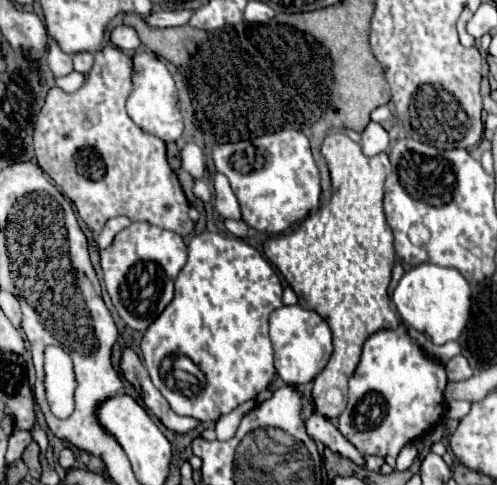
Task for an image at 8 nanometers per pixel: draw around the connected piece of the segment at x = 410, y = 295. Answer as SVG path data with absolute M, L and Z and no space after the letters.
M420 264L410 268L400 284L394 290L392 302L404 324L416 328L418 332L426 334L434 344L442 346L446 342L458 340L468 316L470 316L470 286L456 268L436 266L436 264Z

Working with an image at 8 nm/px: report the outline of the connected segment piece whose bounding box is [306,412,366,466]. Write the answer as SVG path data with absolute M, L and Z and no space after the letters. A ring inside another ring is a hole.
M314 412L306 420L306 430L308 430L308 436L312 436L318 442L322 442L330 450L334 450L334 452L350 458L358 466L364 466L364 462L366 462L364 454L356 446L348 444L348 440L344 440L344 436L340 436L340 430L334 424L330 424L328 418L324 418L324 416L320 416L320 414Z

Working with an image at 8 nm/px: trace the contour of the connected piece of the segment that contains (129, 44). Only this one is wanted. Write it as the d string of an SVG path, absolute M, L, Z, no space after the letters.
M120 24L118 28L112 30L112 44L116 44L120 50L134 52L140 46L140 38L132 26Z

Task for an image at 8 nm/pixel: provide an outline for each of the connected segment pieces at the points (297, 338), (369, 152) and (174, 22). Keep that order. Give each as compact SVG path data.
M300 304L282 306L270 314L270 340L274 346L274 366L278 376L286 384L308 384L312 382L328 364L332 356L332 332L326 320L314 312L306 310Z
M370 122L366 130L362 132L362 150L366 156L376 156L384 150L388 150L388 132L380 128L380 124Z
M180 10L180 12L152 12L146 16L146 24L154 28L168 28L168 26L182 26L188 24L192 16L192 10Z

